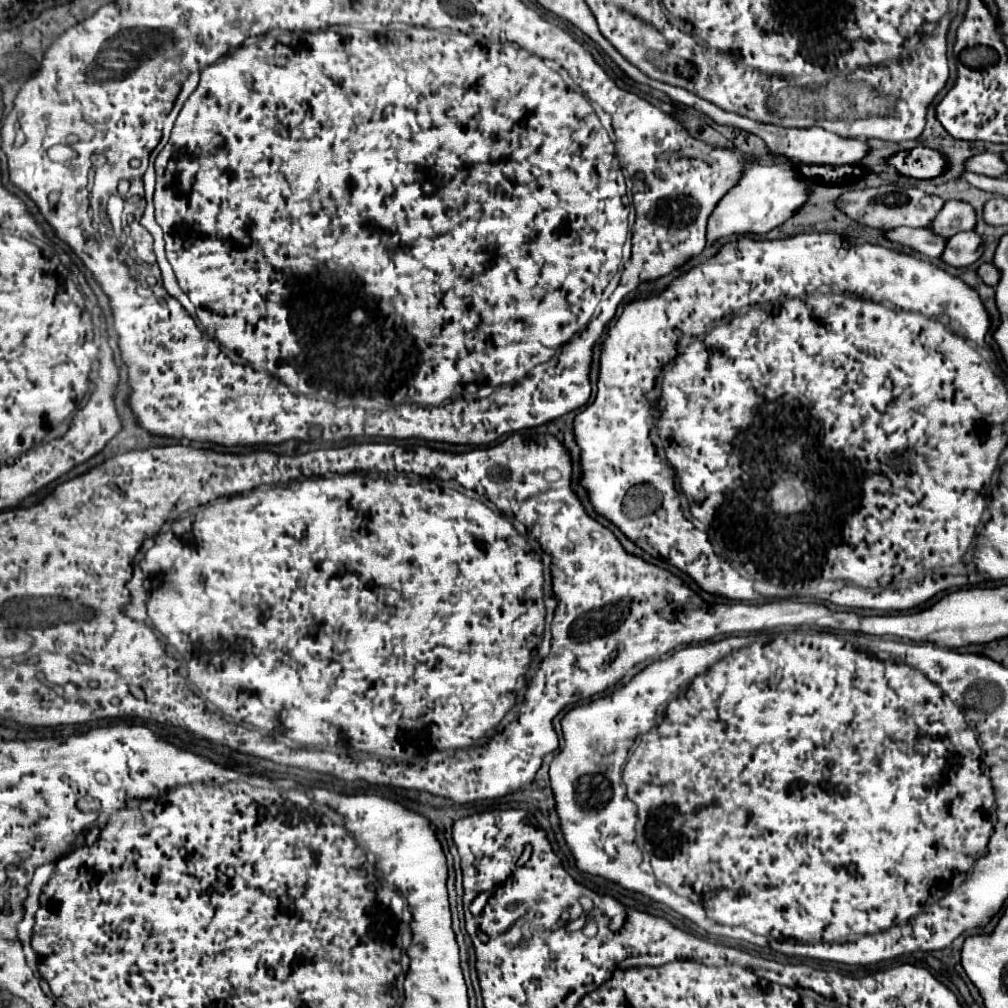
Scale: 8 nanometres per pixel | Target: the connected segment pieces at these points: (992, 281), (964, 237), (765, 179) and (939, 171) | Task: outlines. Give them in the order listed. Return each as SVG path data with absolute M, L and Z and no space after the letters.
M983 263L983 265L979 267L977 275L979 275L987 285L991 285L991 287L995 287L995 285L999 283L999 279L1001 279L1001 273L999 273L997 267L993 267L993 263Z
M963 231L947 241L943 259L953 267L967 267L983 255L983 239L975 231Z
M751 165L741 181L719 201L707 223L707 243L735 233L765 235L773 227L783 225L809 199L811 187L799 177L795 165Z
M927 147L901 151L889 159L889 167L915 179L933 179L937 175L943 175L945 165L947 165L945 155Z

